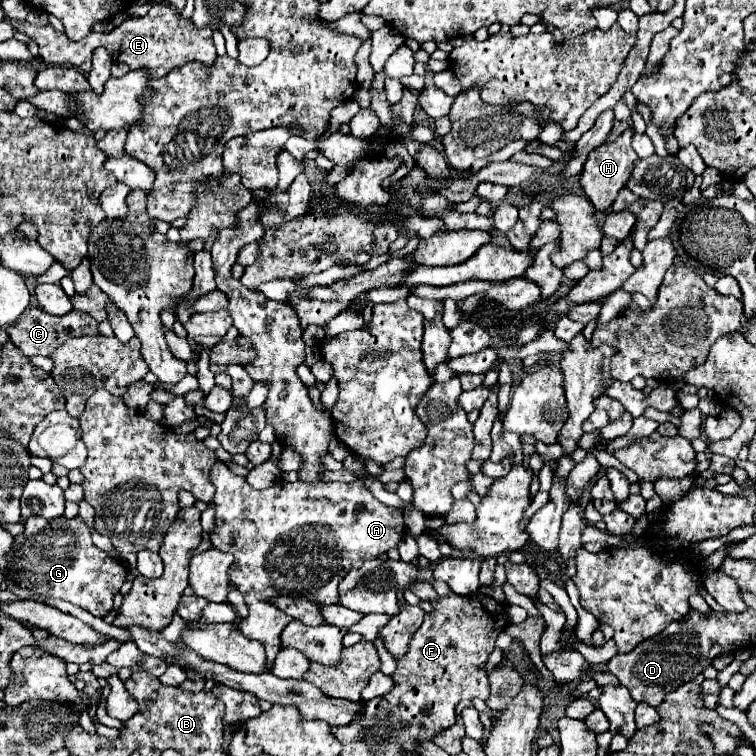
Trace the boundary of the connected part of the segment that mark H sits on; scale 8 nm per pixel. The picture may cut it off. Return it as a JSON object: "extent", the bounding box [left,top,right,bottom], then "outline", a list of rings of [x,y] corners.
{"extent":[581,128,637,210],"outline":[[[633,128],[625,130],[621,136],[617,136],[617,140],[613,144],[603,144],[595,150],[589,152],[585,168],[581,172],[581,186],[585,190],[585,196],[593,202],[593,206],[597,210],[607,210],[613,200],[617,198],[617,192],[627,184],[631,172],[633,172],[633,164],[637,162],[637,154],[631,148],[631,138],[633,138]]]}

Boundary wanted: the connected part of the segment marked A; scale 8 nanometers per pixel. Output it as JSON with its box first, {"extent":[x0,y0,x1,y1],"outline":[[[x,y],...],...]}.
{"extent":[211,464,405,604],"outline":[[[215,464],[211,470],[211,482],[215,484],[215,530],[211,532],[213,548],[231,552],[235,556],[229,578],[241,594],[255,592],[259,600],[275,596],[305,596],[319,604],[337,604],[339,584],[353,568],[361,568],[365,560],[373,560],[379,554],[397,548],[405,532],[403,510],[385,506],[379,502],[363,482],[319,482],[299,484],[277,480],[265,490],[251,490],[245,478],[229,472],[225,464]]]}

